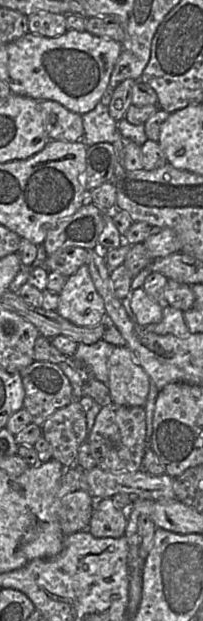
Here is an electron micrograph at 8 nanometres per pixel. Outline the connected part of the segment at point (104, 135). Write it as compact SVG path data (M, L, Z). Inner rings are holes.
M100 102L92 111L82 115L82 121L82 141L87 147L103 142L114 143L120 137L118 122L110 116L108 106Z

